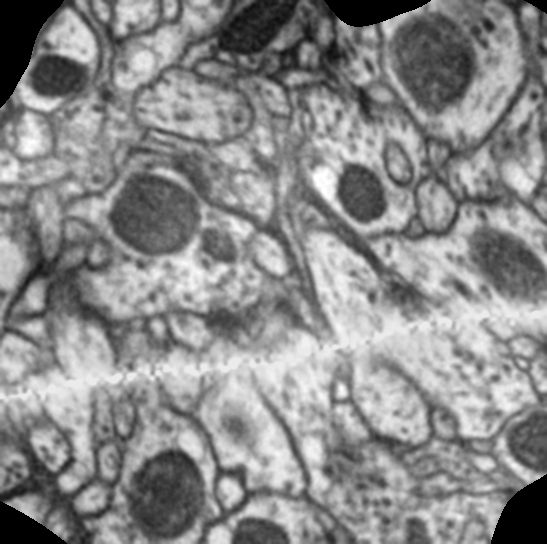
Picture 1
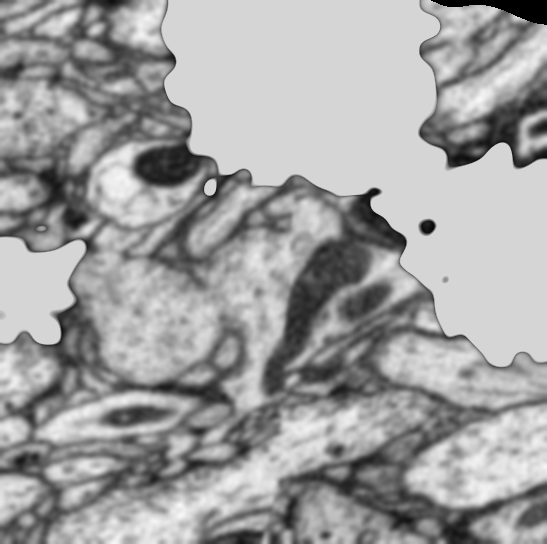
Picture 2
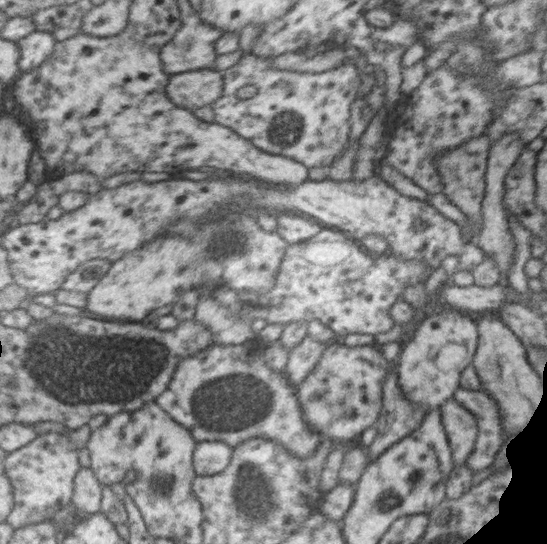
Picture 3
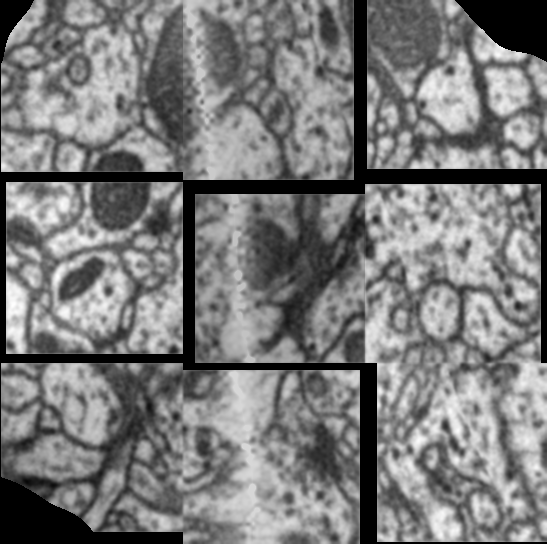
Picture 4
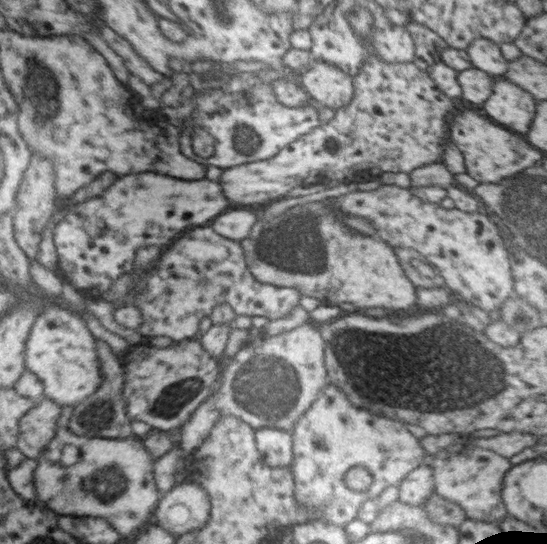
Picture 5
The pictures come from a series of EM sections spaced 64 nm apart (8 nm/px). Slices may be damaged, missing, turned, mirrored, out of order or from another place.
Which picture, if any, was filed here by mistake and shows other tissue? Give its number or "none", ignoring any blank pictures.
2

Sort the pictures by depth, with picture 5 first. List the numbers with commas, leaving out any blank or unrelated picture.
5, 4, 3, 1

